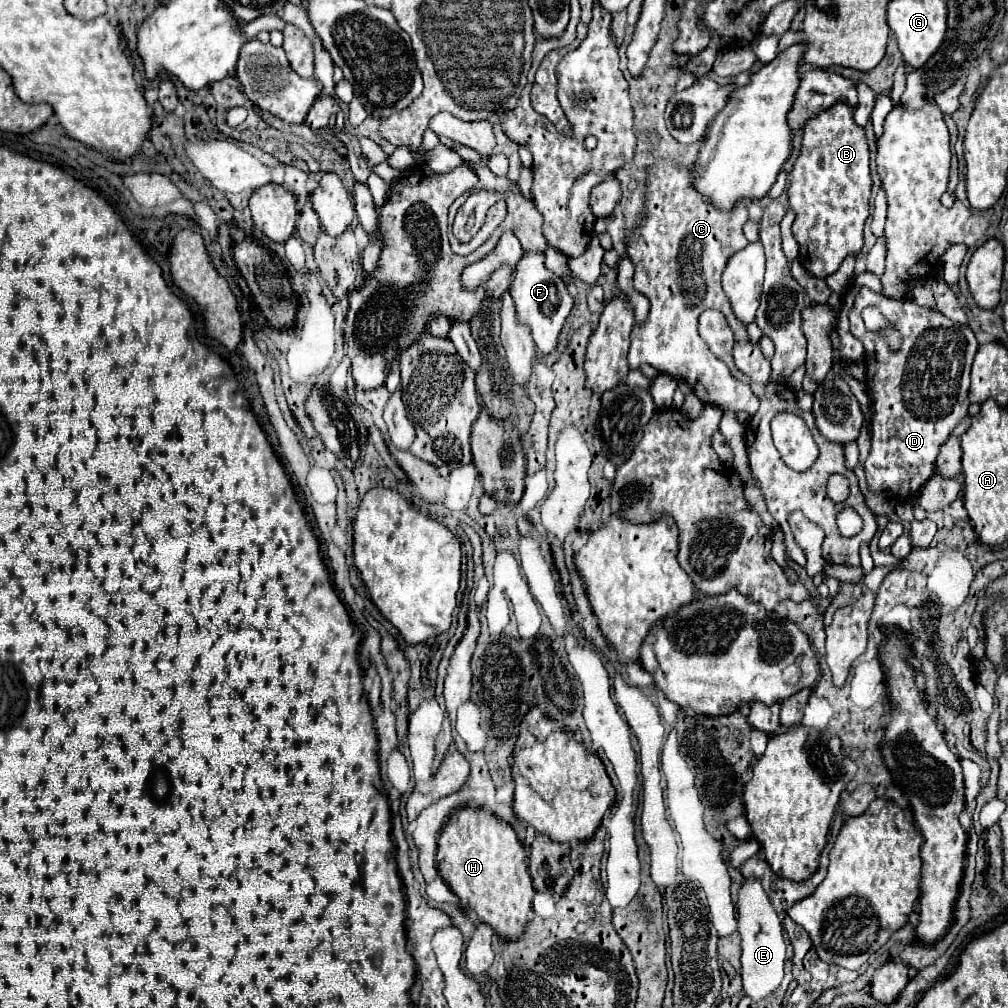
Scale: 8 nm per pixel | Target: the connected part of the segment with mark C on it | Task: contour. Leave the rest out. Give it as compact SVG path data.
M658 159L646 177L644 215L646 219L630 235L628 255L636 269L634 289L650 301L650 311L630 333L630 369L648 363L660 373L684 379L704 403L716 405L722 411L746 411L754 415L760 401L750 385L734 379L728 367L714 357L698 335L698 315L710 307L722 311L736 339L736 367L754 383L768 383L770 361L764 357L760 345L750 341L746 325L738 321L722 289L722 271L728 259L748 245L742 233L748 221L746 205L738 203L730 211L718 211L710 199L694 187L690 167L680 165L678 159Z

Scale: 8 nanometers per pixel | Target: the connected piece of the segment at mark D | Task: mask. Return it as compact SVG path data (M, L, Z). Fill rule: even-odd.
M868 287L860 289L854 307L850 309L850 333L856 335L856 339L860 339L866 349L866 385L872 397L872 449L864 463L868 485L876 493L890 493L892 497L899 497L900 501L910 500L934 475L934 461L938 457L942 443L950 437L956 423L968 413L970 367L978 349L978 341L968 325L954 323L938 311L914 305L914 301L910 299L906 299L904 303L886 299L870 291ZM868 305L876 305L886 315L886 319L890 319L902 333L902 347L898 353L888 351L888 345L880 333L866 331L860 313Z

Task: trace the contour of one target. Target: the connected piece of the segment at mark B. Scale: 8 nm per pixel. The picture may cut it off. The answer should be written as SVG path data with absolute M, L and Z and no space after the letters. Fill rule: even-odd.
M834 103L804 127L802 153L790 175L788 199L796 211L792 231L800 245L800 259L814 277L826 279L846 255L860 253L864 245L862 229L870 215L872 187L868 155L866 133L854 123L852 107L846 103Z

